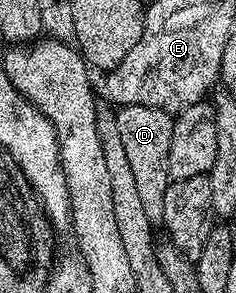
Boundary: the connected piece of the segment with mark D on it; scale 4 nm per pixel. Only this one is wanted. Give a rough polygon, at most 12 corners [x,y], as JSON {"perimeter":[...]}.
{"perimeter":[[122,105],[116,122],[146,215],[163,222],[173,114]]}

